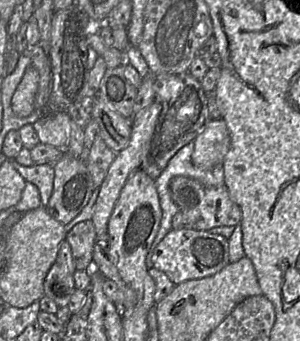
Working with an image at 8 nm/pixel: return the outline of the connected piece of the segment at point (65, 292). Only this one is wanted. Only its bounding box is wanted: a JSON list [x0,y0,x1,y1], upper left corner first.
[43,240,76,308]

